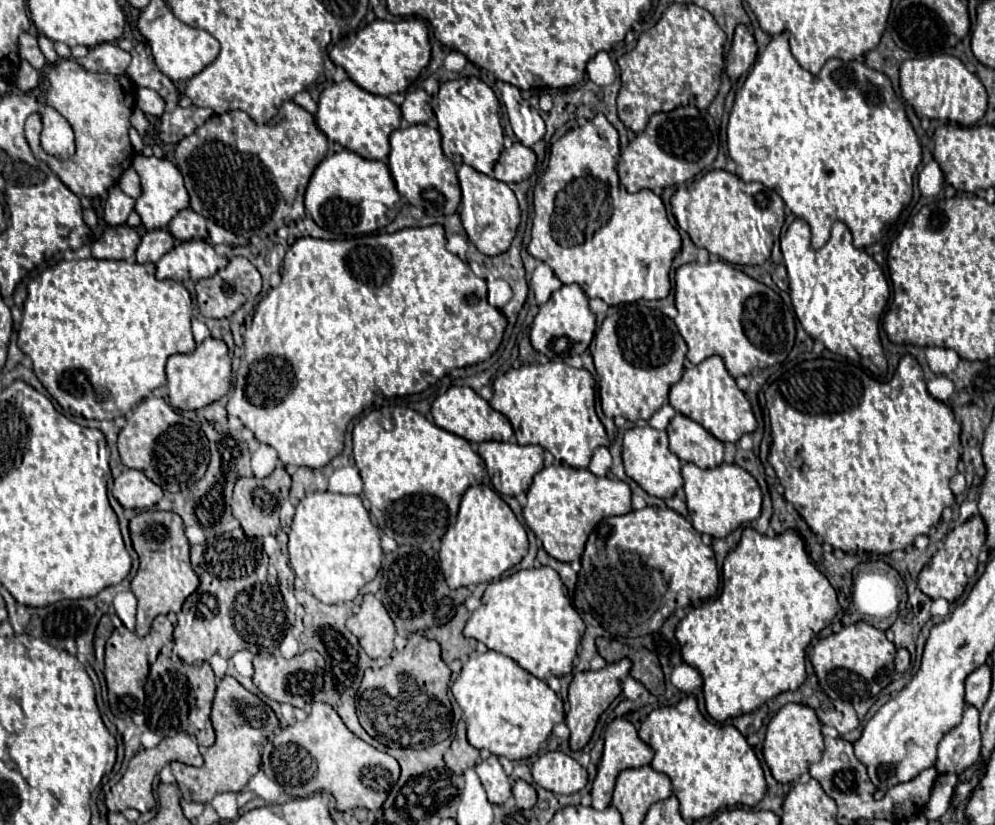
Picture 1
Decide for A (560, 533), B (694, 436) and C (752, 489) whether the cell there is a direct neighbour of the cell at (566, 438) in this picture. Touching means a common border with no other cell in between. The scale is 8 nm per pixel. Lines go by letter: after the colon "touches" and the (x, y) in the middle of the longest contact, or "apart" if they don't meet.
A: touches (571, 466)
B: apart
C: apart

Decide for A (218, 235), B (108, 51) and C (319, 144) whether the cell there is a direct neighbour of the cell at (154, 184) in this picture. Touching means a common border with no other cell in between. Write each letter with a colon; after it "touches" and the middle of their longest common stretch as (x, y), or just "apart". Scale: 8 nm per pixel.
A: apart
B: apart
C: touches (183, 183)

